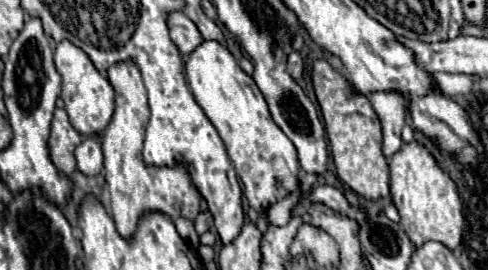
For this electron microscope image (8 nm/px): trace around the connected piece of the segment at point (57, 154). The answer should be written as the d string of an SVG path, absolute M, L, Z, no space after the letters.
M56 108L52 126L50 126L48 148L50 148L50 160L62 176L70 176L76 170L74 150L76 150L78 142L82 142L82 136L72 128L66 110Z

